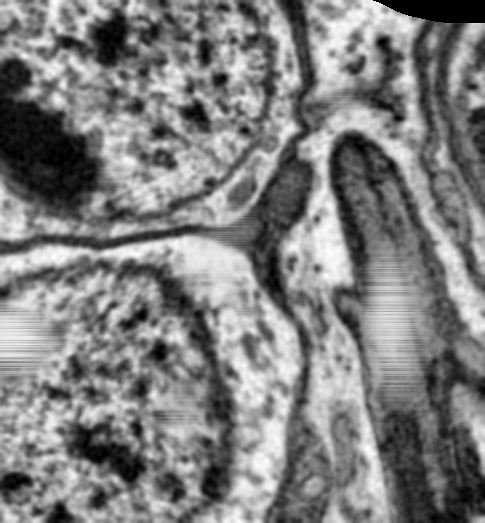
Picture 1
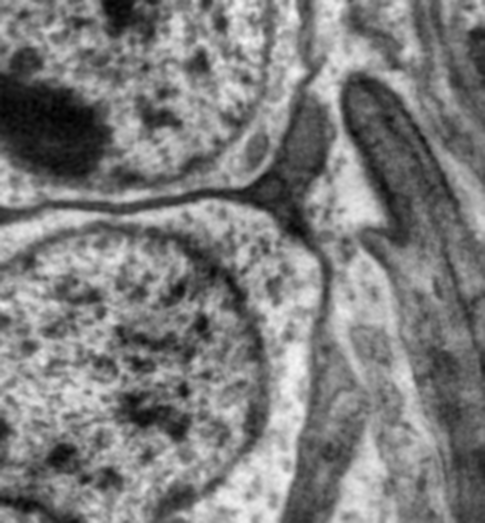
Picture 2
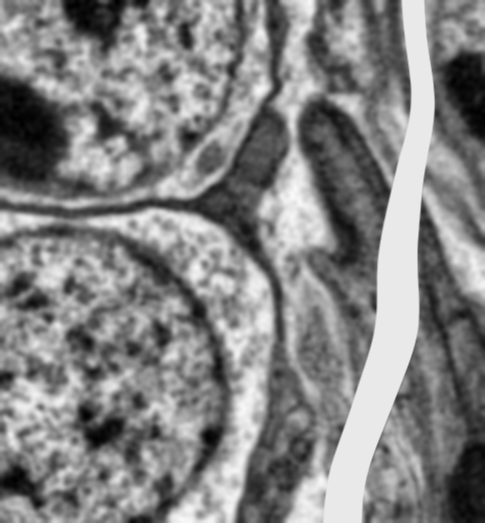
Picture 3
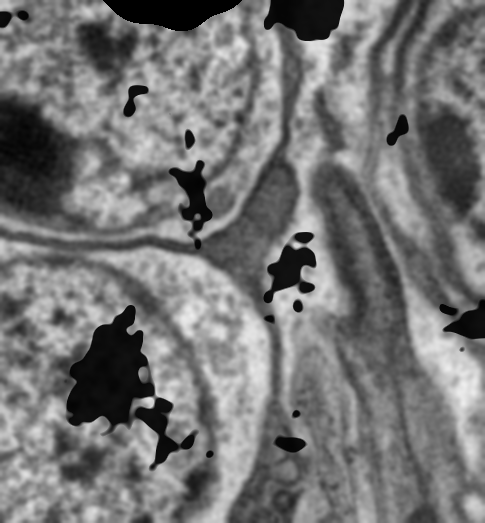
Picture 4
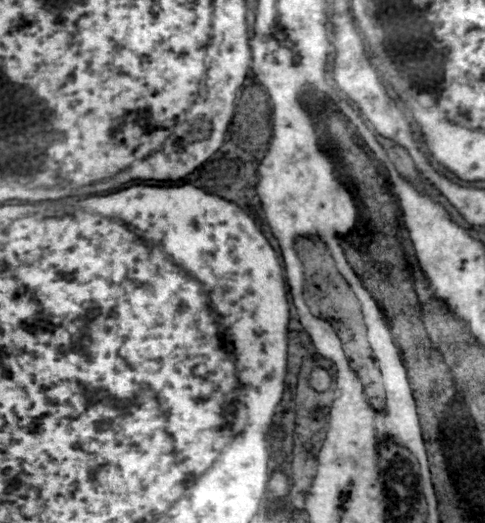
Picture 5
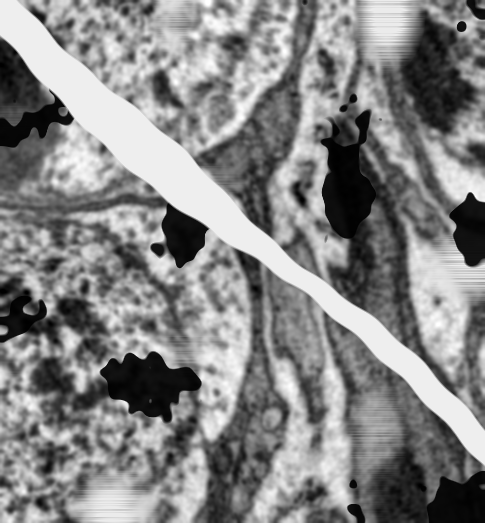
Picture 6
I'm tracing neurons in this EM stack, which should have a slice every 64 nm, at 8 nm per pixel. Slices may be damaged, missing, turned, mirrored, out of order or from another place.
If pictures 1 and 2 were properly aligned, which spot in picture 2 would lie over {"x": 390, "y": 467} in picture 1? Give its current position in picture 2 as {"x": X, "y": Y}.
{"x": 429, "y": 400}

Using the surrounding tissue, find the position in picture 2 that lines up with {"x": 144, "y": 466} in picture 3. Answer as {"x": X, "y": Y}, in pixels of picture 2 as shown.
{"x": 191, "y": 445}

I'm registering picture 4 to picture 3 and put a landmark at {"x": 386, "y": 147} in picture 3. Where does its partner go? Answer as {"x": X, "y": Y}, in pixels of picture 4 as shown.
{"x": 386, "y": 207}

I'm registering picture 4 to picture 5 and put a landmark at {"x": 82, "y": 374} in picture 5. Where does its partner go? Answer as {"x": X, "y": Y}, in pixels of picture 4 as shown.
{"x": 61, "y": 419}

